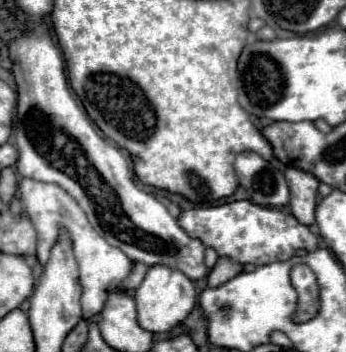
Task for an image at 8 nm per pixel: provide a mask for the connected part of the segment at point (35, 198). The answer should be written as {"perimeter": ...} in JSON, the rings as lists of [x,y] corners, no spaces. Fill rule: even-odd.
{"perimeter":[[[20,179],[18,193],[22,193],[22,213],[26,213],[26,217],[30,217],[30,221],[34,221],[34,227],[38,233],[38,259],[42,265],[46,263],[50,245],[54,245],[54,241],[58,239],[58,229],[60,227],[68,229],[72,245],[74,245],[74,255],[76,255],[76,261],[80,267],[84,319],[92,319],[94,315],[98,315],[102,311],[108,289],[116,289],[128,277],[128,273],[132,269],[132,261],[120,249],[106,243],[92,229],[92,225],[88,223],[82,209],[78,209],[78,203],[64,189],[58,189],[58,185],[40,183],[34,179]]]}

